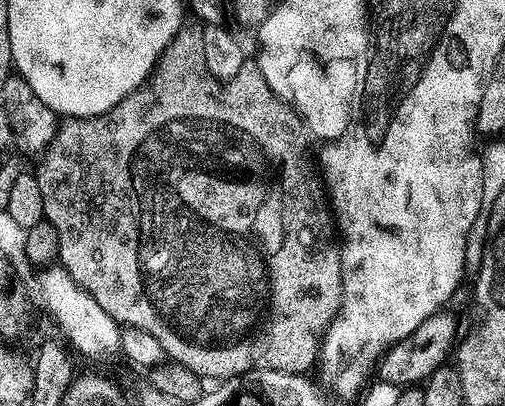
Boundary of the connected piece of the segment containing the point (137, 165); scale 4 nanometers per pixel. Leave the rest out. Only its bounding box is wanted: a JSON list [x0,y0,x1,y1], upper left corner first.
[36,23,342,379]

